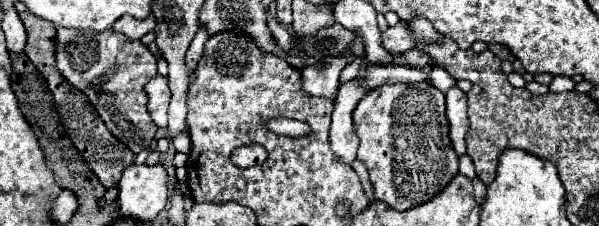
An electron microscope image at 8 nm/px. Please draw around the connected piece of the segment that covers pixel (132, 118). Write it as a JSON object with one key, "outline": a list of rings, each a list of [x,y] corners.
{"outline":[[[58,29],[58,69],[62,75],[88,95],[98,115],[106,123],[108,131],[122,141],[130,151],[140,153],[148,149],[156,137],[156,123],[146,109],[148,97],[144,85],[156,75],[156,57],[140,41],[130,41],[122,33],[108,31],[82,31],[82,29]]]}

